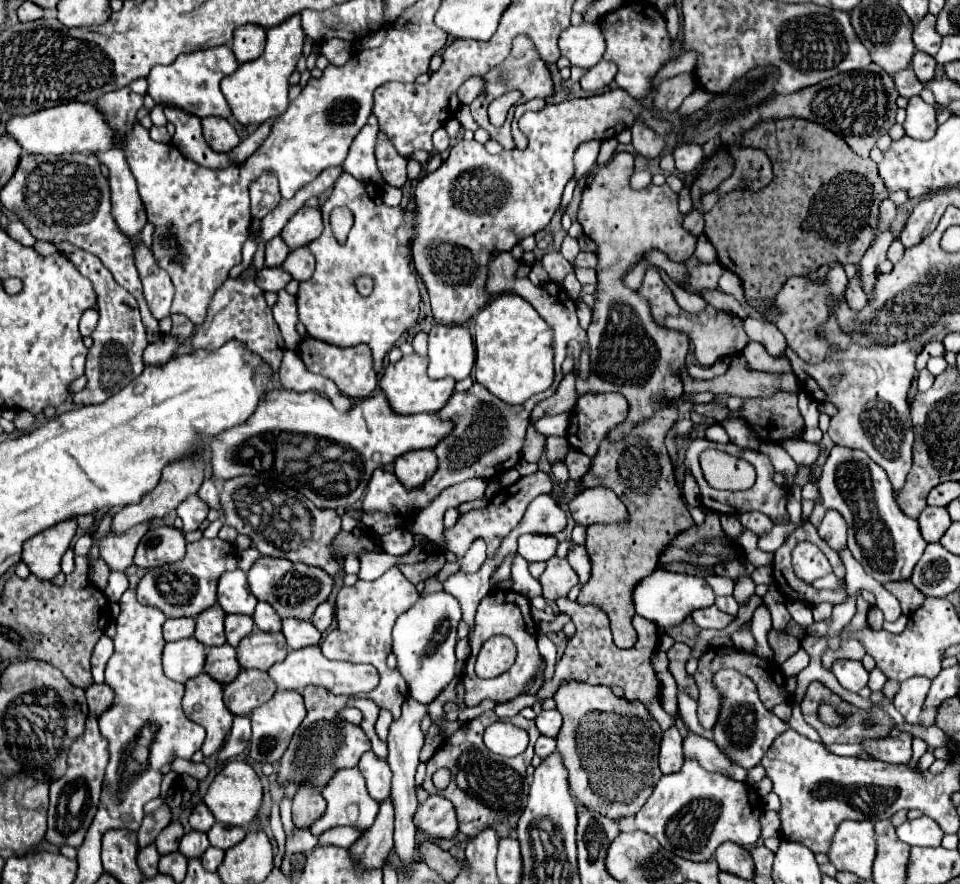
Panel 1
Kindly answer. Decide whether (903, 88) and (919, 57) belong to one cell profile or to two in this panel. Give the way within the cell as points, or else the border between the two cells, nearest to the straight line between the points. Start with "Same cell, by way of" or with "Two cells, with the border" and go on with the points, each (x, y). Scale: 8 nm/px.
Two cells, with the border (911, 67), (914, 69), (914, 72), (916, 73), (918, 80), (920, 80), (920, 82), (923, 82), (926, 86)

